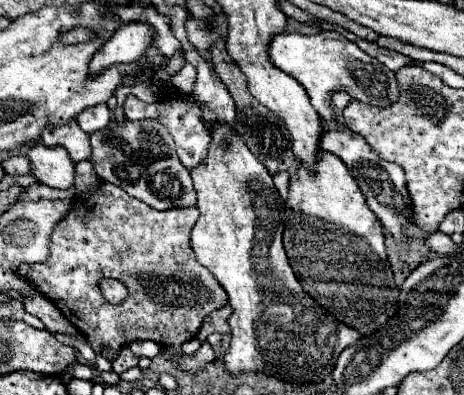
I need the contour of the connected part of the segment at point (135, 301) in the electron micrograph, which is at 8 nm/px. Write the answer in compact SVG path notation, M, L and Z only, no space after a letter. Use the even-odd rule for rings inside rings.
M106 182L106 184L100 186L100 190L98 190L96 194L86 196L86 198L76 198L76 212L72 212L72 216L66 216L66 218L56 226L56 232L52 234L50 260L48 260L48 262L40 262L40 264L32 264L32 266L26 266L26 264L24 264L24 268L20 268L20 272L24 272L24 276L28 276L28 278L40 288L40 292L42 292L48 300L52 300L52 302L56 304L56 308L64 314L66 320L70 320L80 332L84 332L84 334L88 336L88 344L90 344L98 354L100 354L100 348L102 348L102 346L108 346L108 348L112 348L114 352L118 352L120 346L126 346L126 344L130 344L132 340L140 340L140 338L142 338L142 340L154 340L154 342L158 342L160 346L172 346L174 352L180 352L182 342L192 340L192 338L196 336L196 332L198 332L202 320L204 320L212 310L222 308L222 306L228 304L226 292L220 288L220 284L216 282L216 278L214 278L204 266L200 266L200 264L196 262L196 256L194 256L194 252L192 252L192 246L190 246L190 232L192 232L192 226L194 226L198 217L199 211L196 207L170 208L170 210L164 210L164 212L154 210L154 208L150 208L148 204L140 202L138 198L128 196L128 192L124 192L122 188L118 188L118 186ZM114 252L124 252L122 262L116 262L116 260L114 260ZM102 276L122 280L122 282L128 286L128 290L130 290L130 298L128 298L124 304L118 304L118 306L108 304L108 302L104 300L104 296L100 294L100 290L98 290L98 280L100 280Z

